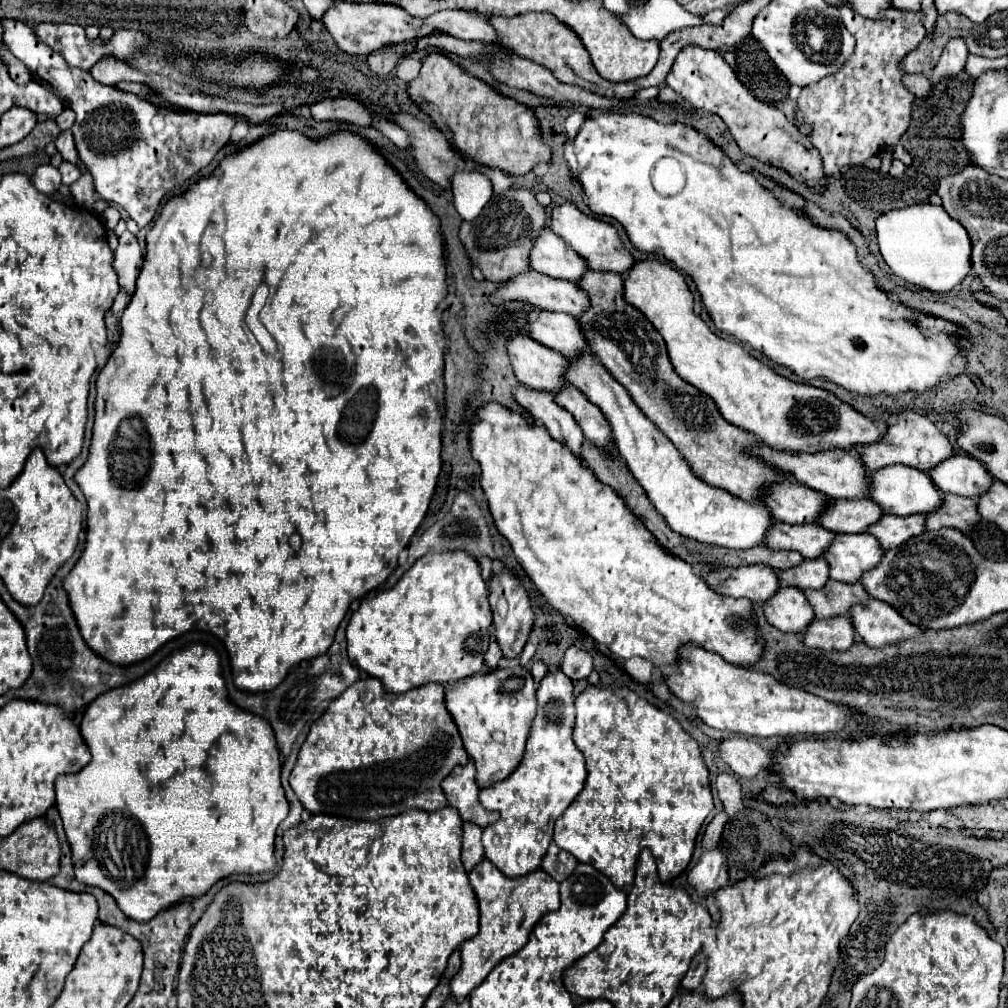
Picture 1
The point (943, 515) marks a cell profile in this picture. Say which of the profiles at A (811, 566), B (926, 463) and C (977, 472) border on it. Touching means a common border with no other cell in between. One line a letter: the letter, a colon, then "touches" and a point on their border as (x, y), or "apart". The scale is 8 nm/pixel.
A: apart
B: apart
C: touches (960, 495)

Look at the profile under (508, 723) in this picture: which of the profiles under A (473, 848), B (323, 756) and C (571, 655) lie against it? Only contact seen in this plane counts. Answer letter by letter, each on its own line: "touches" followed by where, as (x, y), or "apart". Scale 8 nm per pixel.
A: apart
B: touches (455, 724)
C: apart

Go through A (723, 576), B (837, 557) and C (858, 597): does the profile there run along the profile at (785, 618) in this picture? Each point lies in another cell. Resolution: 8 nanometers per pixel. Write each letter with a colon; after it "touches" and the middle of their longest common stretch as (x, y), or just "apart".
A: touches (770, 597)
B: apart
C: touches (810, 604)

